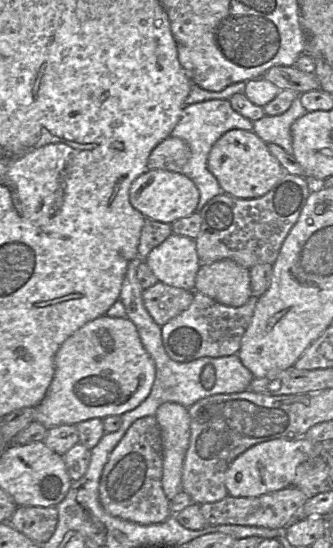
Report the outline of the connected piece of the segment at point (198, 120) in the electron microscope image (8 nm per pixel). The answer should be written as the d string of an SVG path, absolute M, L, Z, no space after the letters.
M212 99L185 106L172 135L184 140L191 150L191 157L182 167L180 173L190 178L200 192L200 199L195 212L199 212L212 198L224 193L219 182L208 169L209 153L215 142L229 130L252 131L253 128L253 122L236 112L228 99Z

